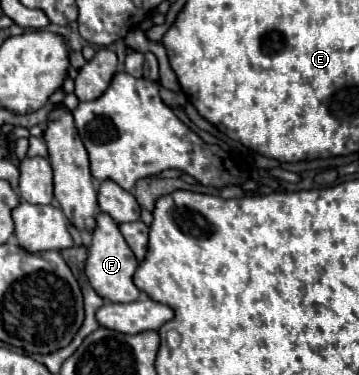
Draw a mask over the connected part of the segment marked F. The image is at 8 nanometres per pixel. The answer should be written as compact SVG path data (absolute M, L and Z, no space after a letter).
M97 214L95 216L95 228L93 228L93 240L87 248L87 260L85 260L85 274L89 278L91 288L109 302L135 302L139 298L139 288L133 284L133 274L137 270L137 258L129 250L125 238L119 232L117 222L109 218L109 214Z

